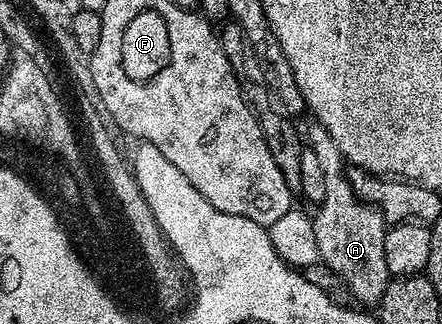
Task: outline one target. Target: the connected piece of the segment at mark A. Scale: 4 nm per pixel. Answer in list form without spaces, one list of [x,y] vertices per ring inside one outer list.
[[[314,121],[311,124],[306,135],[304,131],[304,139],[309,151],[316,153],[316,162],[324,173],[326,190],[324,201],[317,204],[315,211],[318,212],[312,215],[319,260],[343,279],[351,291],[352,300],[377,304],[392,278],[388,261],[384,261],[384,237],[388,224],[381,211],[365,203],[346,180],[344,160],[336,141],[332,141],[321,123]]]

